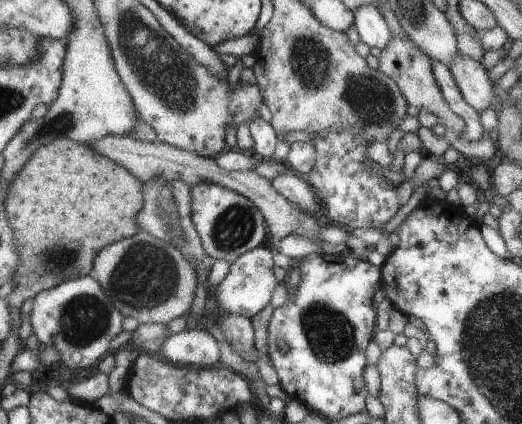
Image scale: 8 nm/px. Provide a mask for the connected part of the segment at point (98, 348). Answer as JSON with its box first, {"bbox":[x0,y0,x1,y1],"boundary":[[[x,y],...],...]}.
{"bbox":[29,275,124,369],"boundary":[[[90,275],[73,277],[73,279],[60,282],[57,287],[39,292],[33,299],[29,318],[33,335],[36,336],[41,347],[49,345],[55,348],[60,354],[61,361],[70,369],[87,369],[96,361],[106,357],[111,352],[109,343],[122,332],[121,323],[124,319],[123,315],[115,309],[115,305],[111,303],[109,295],[99,285],[99,281],[95,281]]]}

